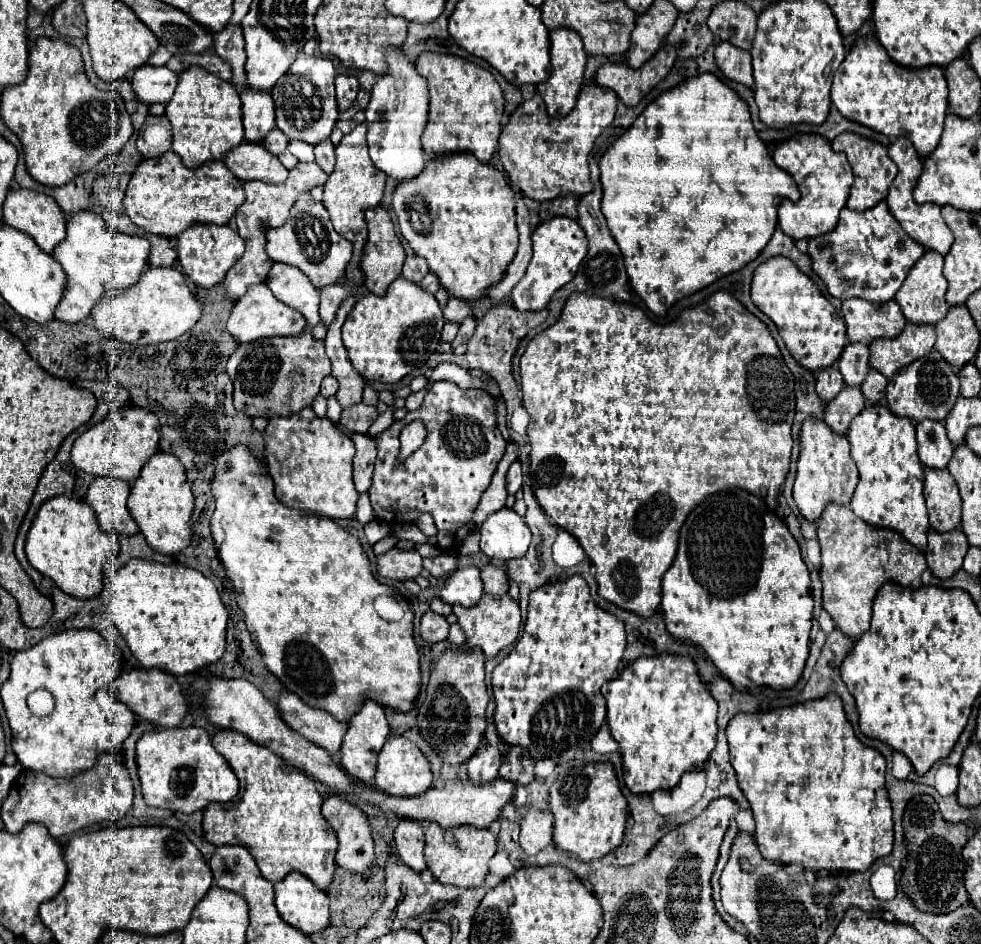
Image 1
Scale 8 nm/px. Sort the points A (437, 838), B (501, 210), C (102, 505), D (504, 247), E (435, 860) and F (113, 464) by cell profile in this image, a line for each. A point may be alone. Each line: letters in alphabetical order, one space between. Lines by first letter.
A E
B D
C
F

